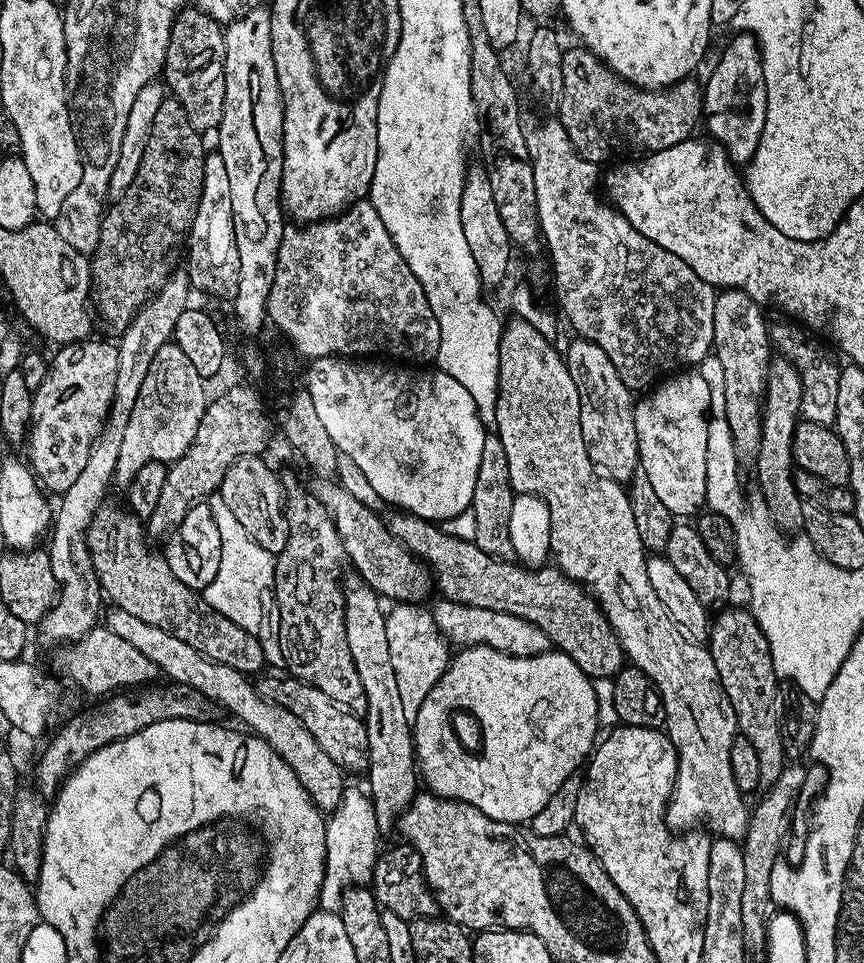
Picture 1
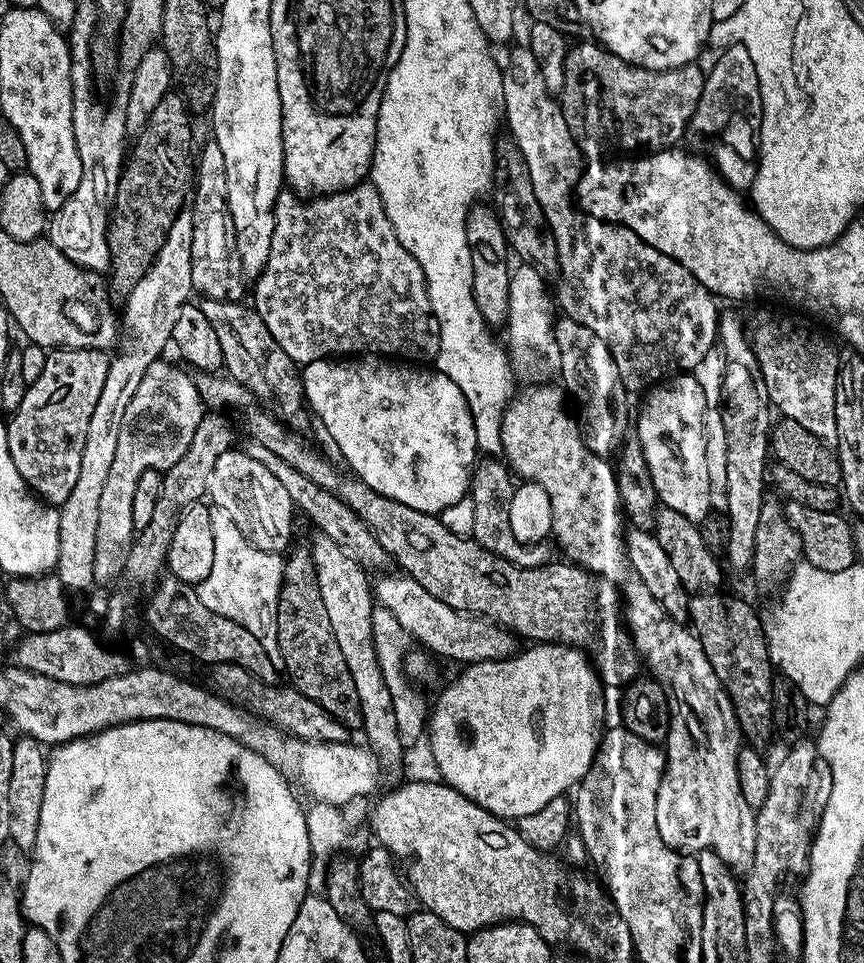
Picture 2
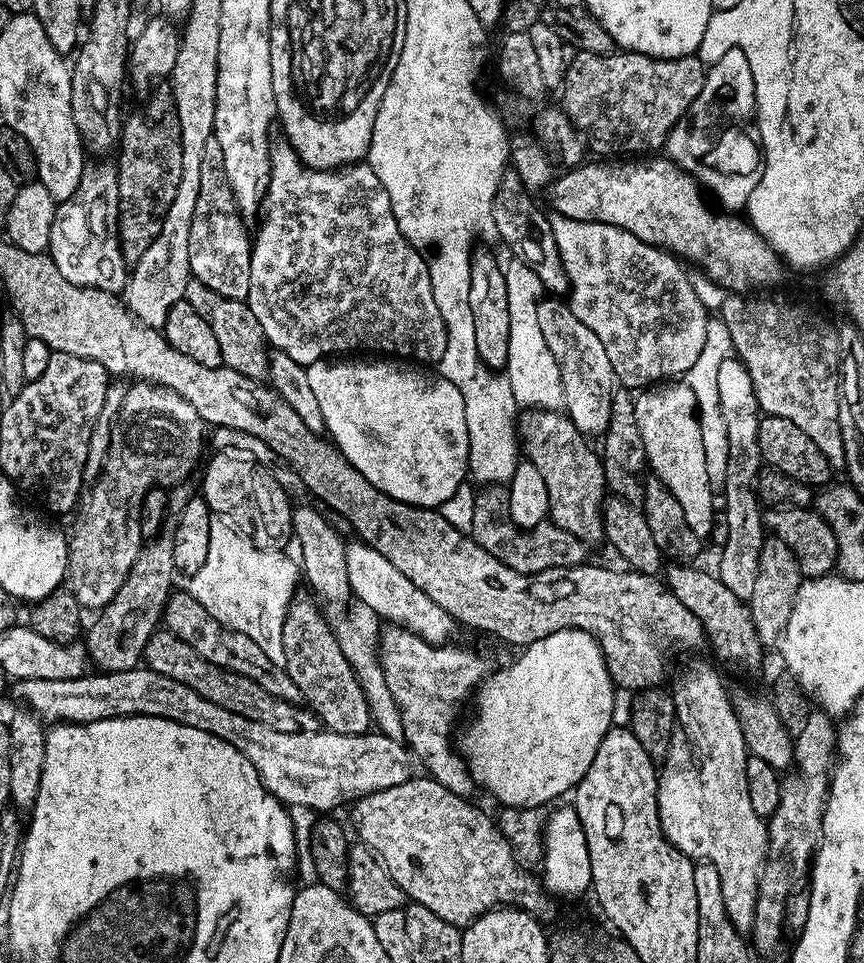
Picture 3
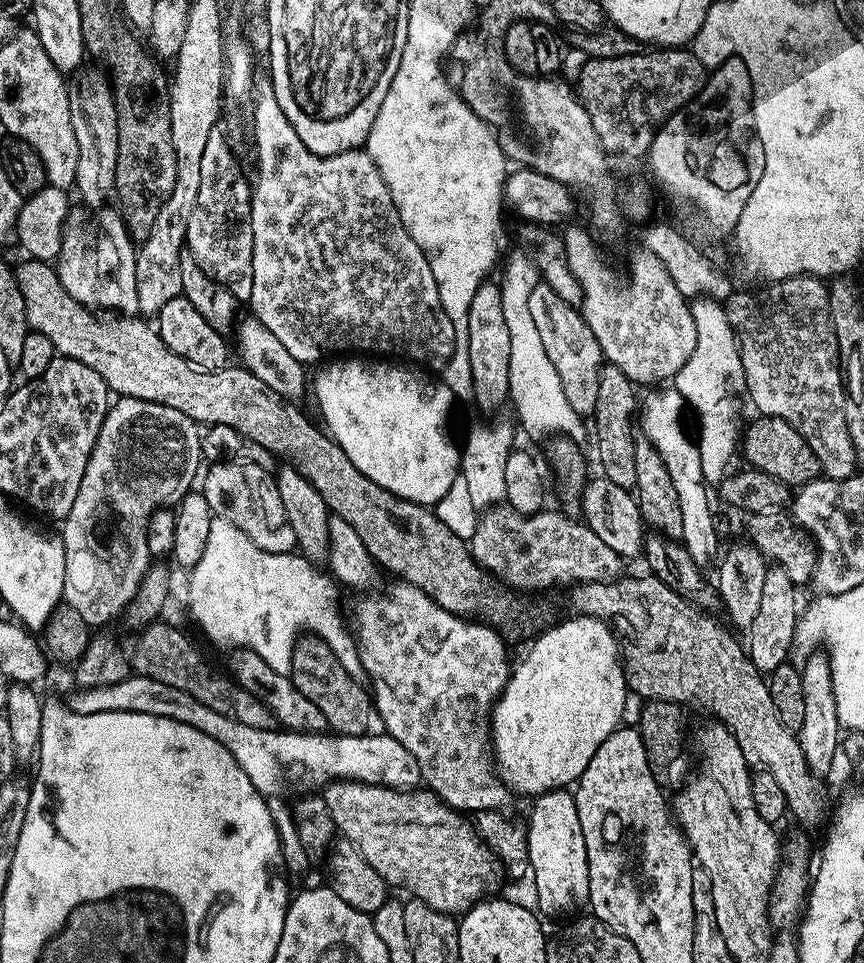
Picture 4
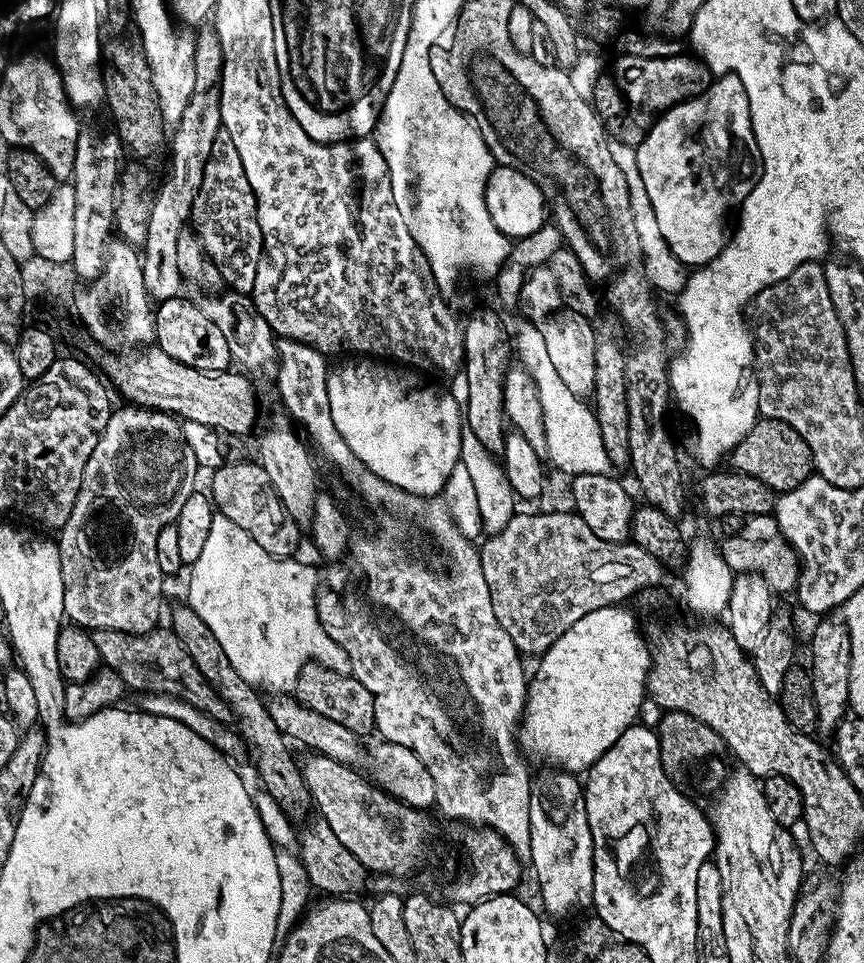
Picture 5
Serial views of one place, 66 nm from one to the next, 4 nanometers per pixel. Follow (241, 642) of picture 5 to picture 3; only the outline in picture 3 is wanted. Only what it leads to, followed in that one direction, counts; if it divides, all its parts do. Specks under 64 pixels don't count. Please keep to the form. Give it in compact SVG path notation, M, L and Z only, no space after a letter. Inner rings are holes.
M213 515L210 522L210 550L202 570L190 577L186 591L220 624L246 634L266 650L266 658L284 664L282 626L288 607L297 595L296 583L301 583L302 572L297 561L280 550L265 550L253 544L231 520ZM355 603L356 613L346 612L347 609L339 609L329 615L329 624L342 646L342 654L350 662L350 666L356 671L356 677L360 679L364 687L364 697L367 700L368 709L371 712L373 725L381 735L388 736L392 740L403 741L404 727L402 726L400 712L393 702L393 695L386 686L384 672L380 669L379 648L382 635L381 618L376 611L370 609L365 603Z

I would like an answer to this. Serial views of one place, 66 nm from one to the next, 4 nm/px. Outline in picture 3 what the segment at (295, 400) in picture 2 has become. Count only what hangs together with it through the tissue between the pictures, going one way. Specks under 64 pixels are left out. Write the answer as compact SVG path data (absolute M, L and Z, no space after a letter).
M189 279L184 299L209 323L210 330L221 347L223 367L234 369L238 374L258 381L263 381L269 375L268 343L260 322L245 301L222 298L222 294L215 293L194 279Z

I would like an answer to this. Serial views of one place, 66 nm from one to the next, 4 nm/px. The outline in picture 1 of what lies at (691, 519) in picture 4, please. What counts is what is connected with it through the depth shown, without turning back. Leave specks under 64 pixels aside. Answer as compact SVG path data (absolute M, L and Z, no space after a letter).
M680 370L661 379L655 387L641 396L644 397L641 400L639 397L634 404L634 422L638 434L642 474L650 478L659 500L665 504L666 510L672 512L673 517L695 517L706 504L706 442L710 416L710 386L698 370Z

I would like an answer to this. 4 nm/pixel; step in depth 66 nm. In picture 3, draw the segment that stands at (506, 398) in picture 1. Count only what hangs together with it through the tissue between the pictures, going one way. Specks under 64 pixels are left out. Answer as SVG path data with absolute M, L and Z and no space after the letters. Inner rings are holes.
M534 408L525 411L518 420L518 440L527 463L538 466L538 474L542 474L542 482L546 482L551 523L555 524L560 532L569 532L585 542L603 541L605 537L601 511L606 500L604 462L598 455L597 449L595 452L588 445L591 443L577 430L572 419L560 410L548 411L545 408ZM708 664L690 665L677 678L676 685L671 685L670 691L676 707L676 728L672 731L668 755L664 757L658 772L656 801L660 829L682 855L716 867L718 878L722 878L722 902L726 902L726 914L737 932L744 934L754 922L760 869L768 852L768 826L765 817L754 814L750 806L750 793L746 791L746 762L750 753L742 726L732 707L730 692L724 689L719 674Z

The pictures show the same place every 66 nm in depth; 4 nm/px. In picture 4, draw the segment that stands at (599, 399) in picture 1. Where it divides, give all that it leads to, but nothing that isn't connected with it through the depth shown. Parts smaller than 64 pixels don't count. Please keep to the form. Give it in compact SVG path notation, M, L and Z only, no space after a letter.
M543 282L534 286L534 294L530 294L530 315L534 318L546 355L550 357L550 362L554 362L554 370L558 370L558 382L562 382L566 402L570 402L579 416L591 417L598 402L600 370L605 363L598 338L594 338L594 330L586 326L584 314L579 308L570 306L570 302L554 294L554 290Z

